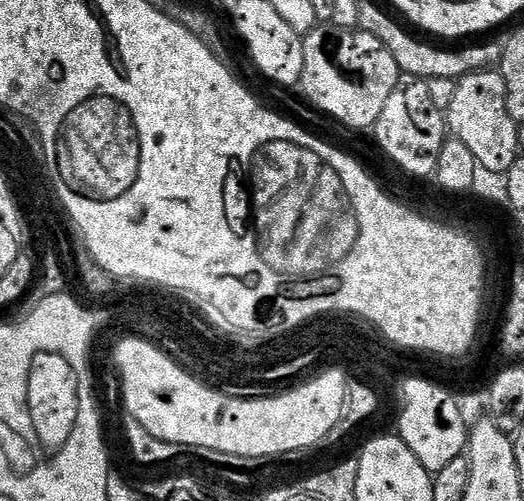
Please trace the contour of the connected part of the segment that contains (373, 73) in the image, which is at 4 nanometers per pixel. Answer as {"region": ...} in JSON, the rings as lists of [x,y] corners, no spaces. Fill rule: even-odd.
{"region":[[[317,26],[303,37],[305,66],[301,89],[324,112],[351,128],[374,129],[401,73],[395,56],[376,36],[353,28]]]}

